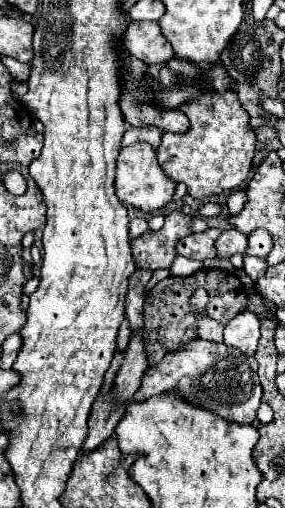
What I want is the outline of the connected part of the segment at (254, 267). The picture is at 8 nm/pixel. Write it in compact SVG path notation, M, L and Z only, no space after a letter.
M243 256L245 258L245 272L253 278L253 280L257 280L257 278L261 278L265 272L267 272L267 262L263 260L263 258L255 258L255 256Z

